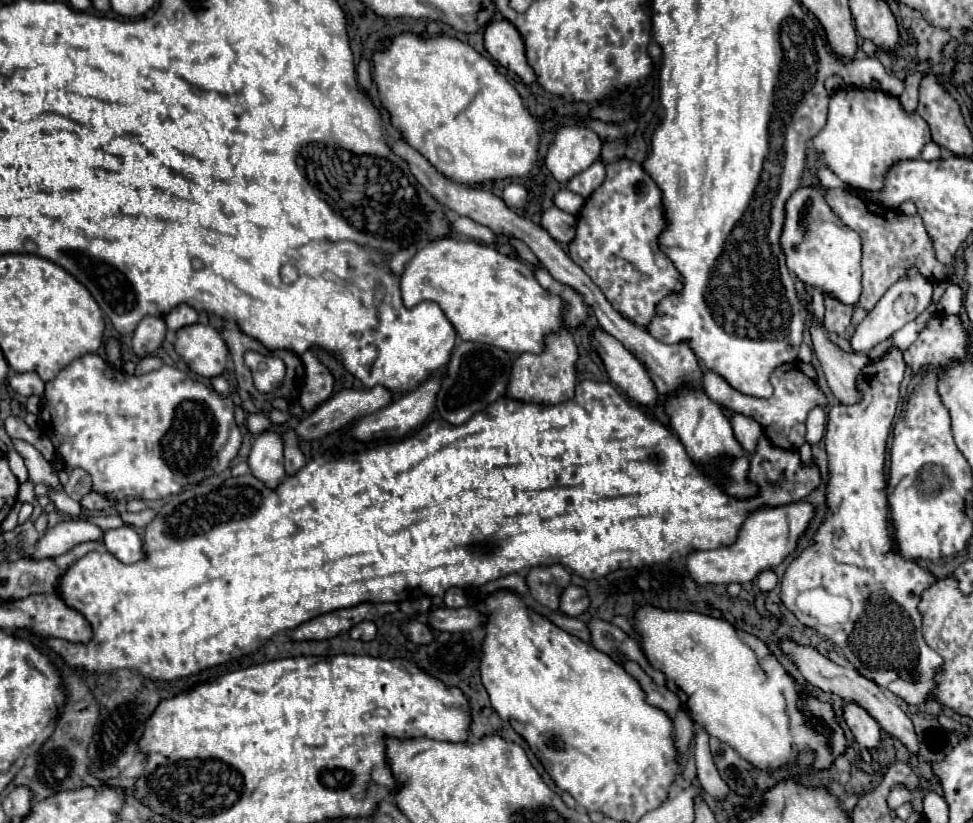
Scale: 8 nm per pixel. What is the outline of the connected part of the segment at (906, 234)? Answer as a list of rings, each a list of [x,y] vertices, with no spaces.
[[[829,189],[825,193],[825,199],[827,199],[831,211],[847,227],[857,231],[863,241],[863,293],[859,297],[859,303],[853,303],[851,307],[847,307],[845,303],[839,303],[835,297],[823,293],[825,329],[829,333],[843,333],[849,327],[851,315],[857,307],[871,311],[875,307],[875,303],[883,297],[883,293],[893,283],[907,277],[907,271],[911,267],[915,267],[927,281],[933,281],[933,283],[939,283],[943,279],[953,279],[953,265],[945,265],[935,259],[931,241],[925,233],[925,227],[923,227],[923,221],[919,215],[909,217],[909,215],[903,215],[893,209],[883,209],[871,201],[863,201],[859,195],[853,195],[845,189]]]

